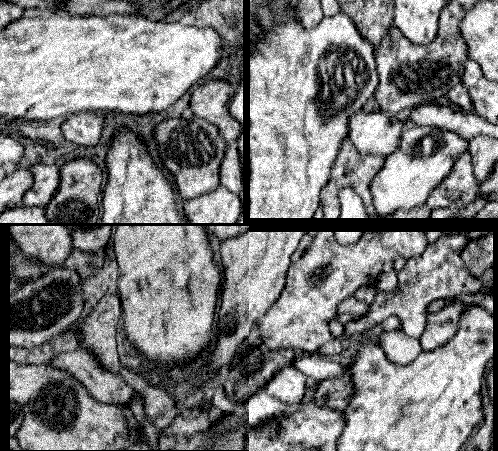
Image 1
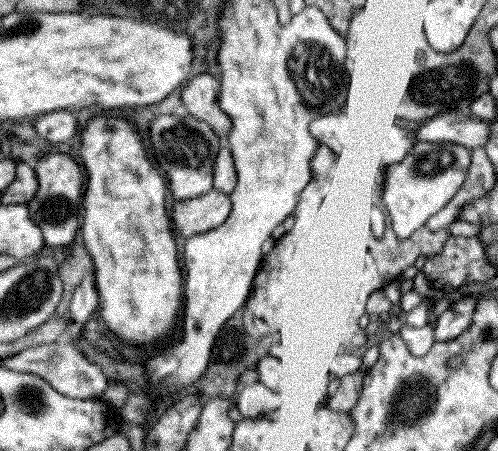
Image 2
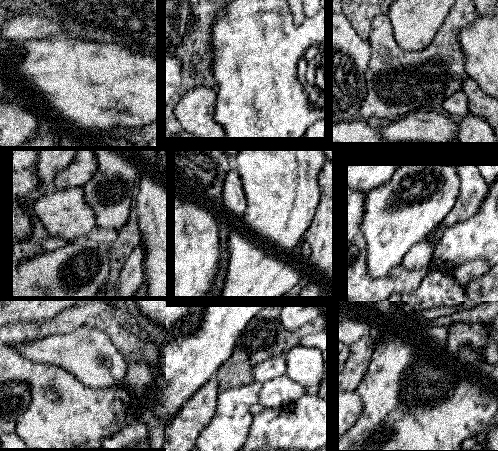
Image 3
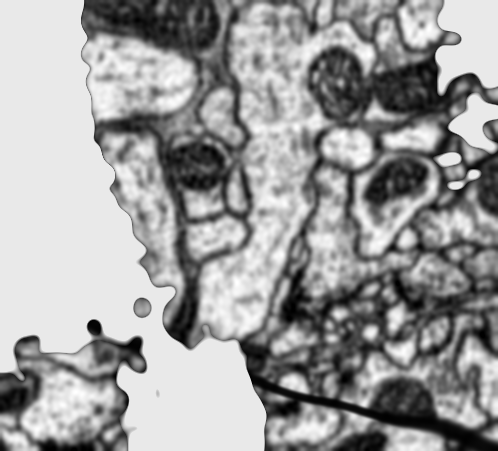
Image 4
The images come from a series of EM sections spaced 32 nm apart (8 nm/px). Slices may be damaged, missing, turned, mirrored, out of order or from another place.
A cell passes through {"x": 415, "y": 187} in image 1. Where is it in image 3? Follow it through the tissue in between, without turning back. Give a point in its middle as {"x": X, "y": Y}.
{"x": 393, "y": 231}

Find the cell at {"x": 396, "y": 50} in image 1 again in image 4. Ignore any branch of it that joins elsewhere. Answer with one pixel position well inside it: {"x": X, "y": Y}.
{"x": 404, "y": 84}

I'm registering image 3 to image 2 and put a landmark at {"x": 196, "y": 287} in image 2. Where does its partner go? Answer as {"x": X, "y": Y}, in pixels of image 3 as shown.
{"x": 242, "y": 269}

